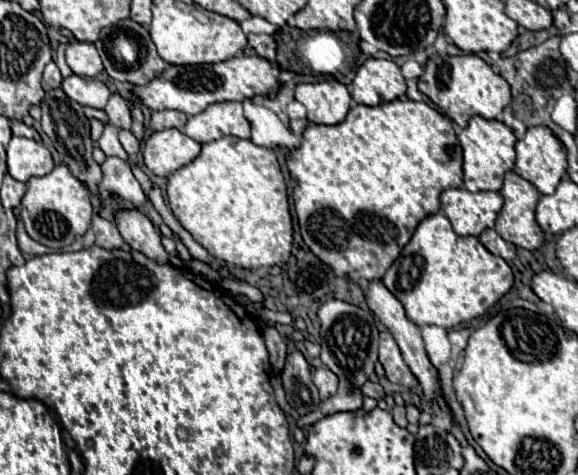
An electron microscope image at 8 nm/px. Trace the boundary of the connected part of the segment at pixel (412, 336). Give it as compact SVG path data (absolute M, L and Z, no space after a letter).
M371 280L367 290L365 290L365 300L367 300L367 306L373 310L373 314L381 320L381 324L385 324L389 328L389 332L393 334L401 354L403 354L403 360L407 362L407 366L411 368L411 372L417 376L423 392L425 392L425 398L435 398L437 396L437 390L439 390L439 376L437 376L437 370L433 368L433 364L429 362L427 354L425 354L425 344L423 344L423 336L421 336L421 330L417 324L413 324L407 314L405 314L405 308L403 304L385 288L385 284L381 280Z

